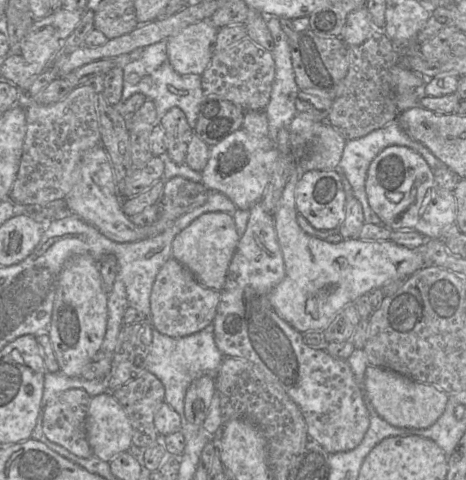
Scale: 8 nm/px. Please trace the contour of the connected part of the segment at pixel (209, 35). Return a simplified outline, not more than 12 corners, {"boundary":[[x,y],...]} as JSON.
{"boundary":[[210,19],[167,39],[180,75],[202,75],[218,28]]}

